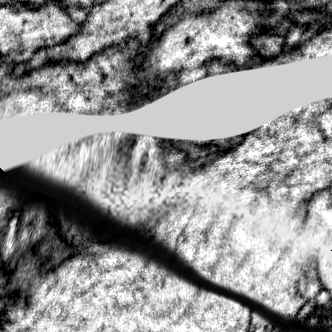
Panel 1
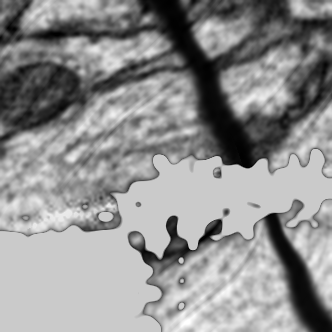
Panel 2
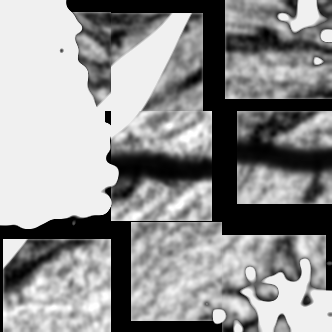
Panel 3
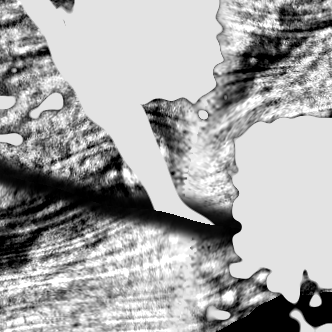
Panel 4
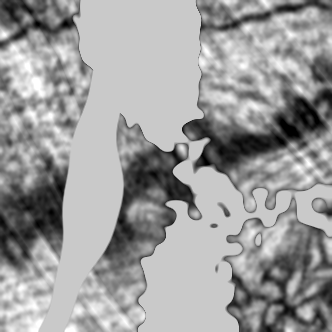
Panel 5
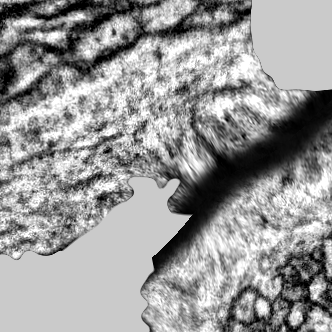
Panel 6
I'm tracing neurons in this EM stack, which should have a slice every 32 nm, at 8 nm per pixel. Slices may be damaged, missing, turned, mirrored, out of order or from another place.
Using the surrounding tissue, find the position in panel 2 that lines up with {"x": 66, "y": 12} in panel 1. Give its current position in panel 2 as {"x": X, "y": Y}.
{"x": 159, "y": 34}

